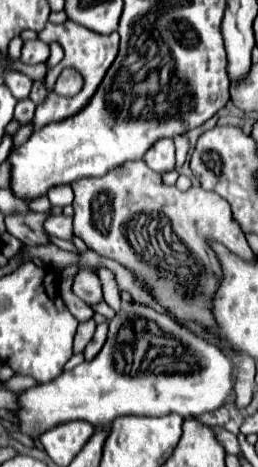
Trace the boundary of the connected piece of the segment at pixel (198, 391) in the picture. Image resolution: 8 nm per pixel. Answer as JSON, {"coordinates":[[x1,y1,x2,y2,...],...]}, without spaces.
{"coordinates":[[127,303,117,315,119,325,123,325,125,329,111,329,117,325,117,319,113,317,113,325,109,323,107,341,93,361,83,361,73,371,59,375,55,381,39,383,37,387,19,393,21,409,17,411,17,415,21,419,19,429,25,435,41,435,49,427,67,421,89,421,91,425,109,425,113,419,123,415,163,417,169,413,179,413,185,419,191,419,203,413,217,411,233,397,233,363,215,345,205,343,201,337,177,325,167,315,161,315,139,303]]}

